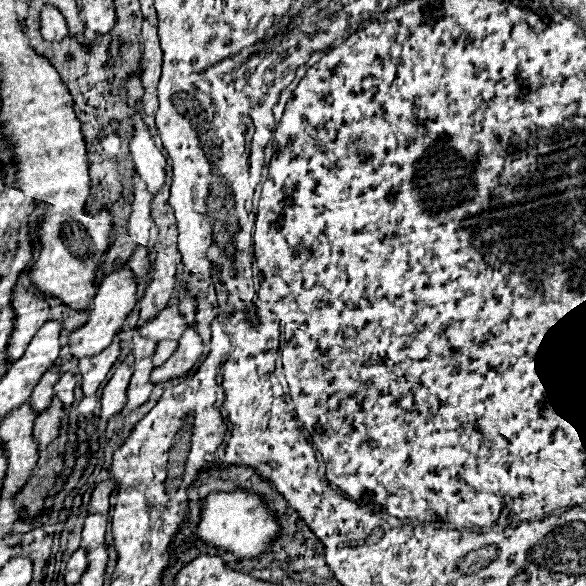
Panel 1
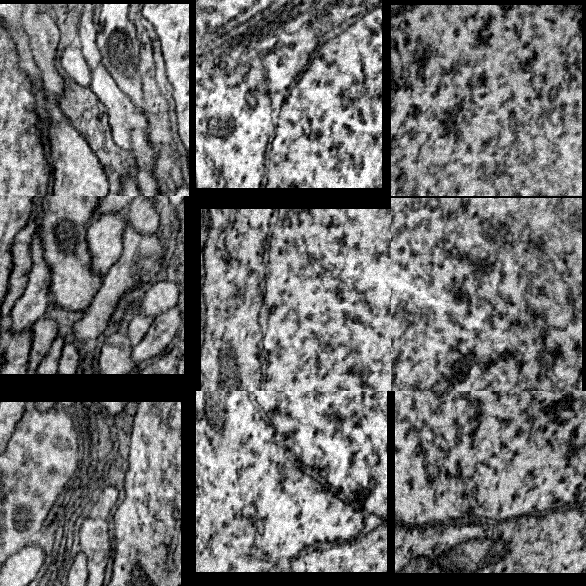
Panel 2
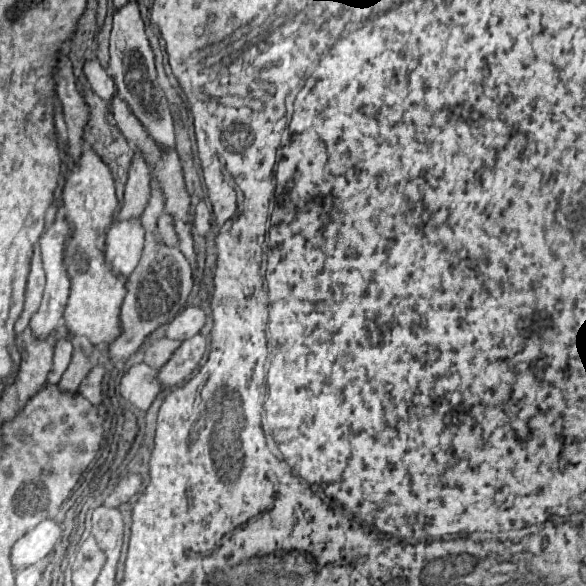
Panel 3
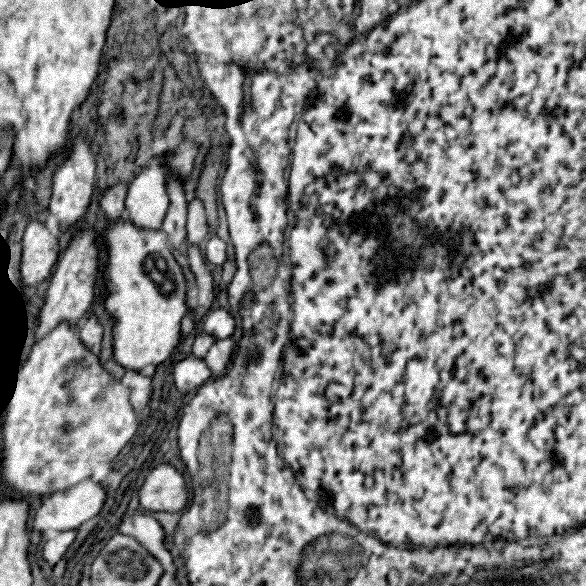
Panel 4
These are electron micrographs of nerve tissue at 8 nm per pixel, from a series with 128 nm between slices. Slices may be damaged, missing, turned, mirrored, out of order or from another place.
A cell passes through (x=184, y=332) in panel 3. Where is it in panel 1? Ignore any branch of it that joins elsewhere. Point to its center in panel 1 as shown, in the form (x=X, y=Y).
(x=168, y=325)

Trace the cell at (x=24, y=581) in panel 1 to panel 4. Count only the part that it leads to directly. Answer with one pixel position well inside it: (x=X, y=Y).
(x=68, y=511)

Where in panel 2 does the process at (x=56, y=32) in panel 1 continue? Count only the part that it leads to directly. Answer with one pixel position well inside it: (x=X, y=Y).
(x=73, y=63)

